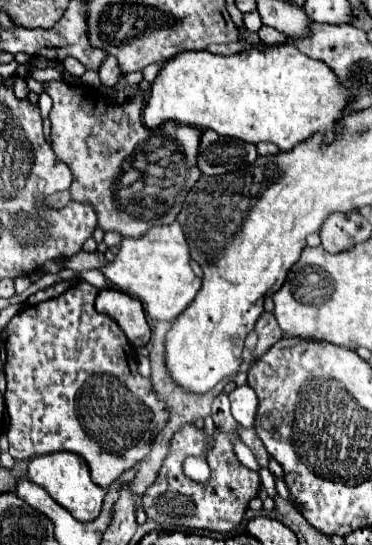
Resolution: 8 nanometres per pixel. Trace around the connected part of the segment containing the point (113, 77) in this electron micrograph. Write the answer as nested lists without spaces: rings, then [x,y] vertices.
[[[112,56],[104,58],[104,62],[100,64],[100,70],[98,70],[98,76],[100,76],[102,86],[114,86],[120,80],[120,72],[116,72],[116,62],[112,60]]]

